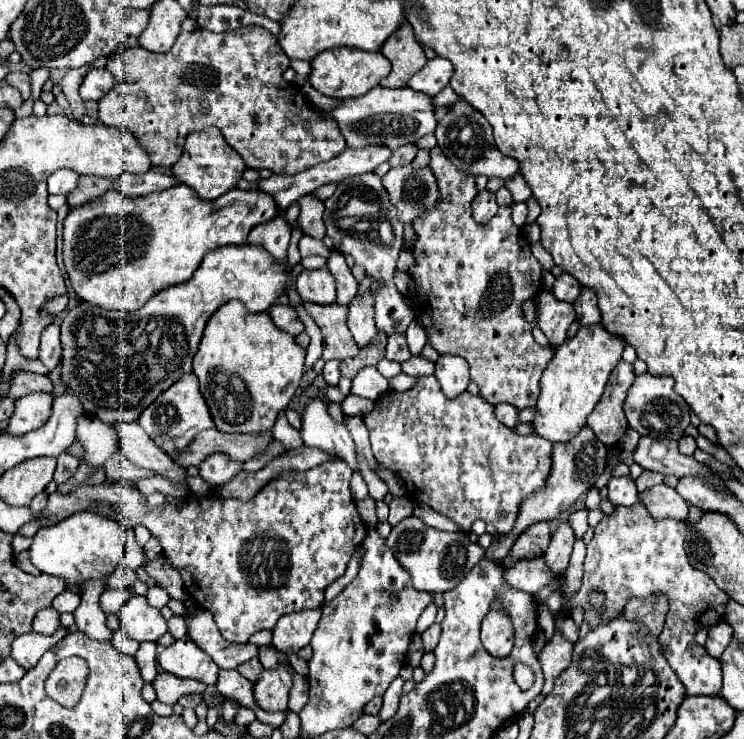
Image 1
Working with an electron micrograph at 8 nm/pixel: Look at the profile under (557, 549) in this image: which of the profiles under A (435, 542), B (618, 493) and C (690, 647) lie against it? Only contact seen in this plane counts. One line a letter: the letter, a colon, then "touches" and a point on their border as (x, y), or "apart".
A: apart
B: apart
C: touches (549, 567)

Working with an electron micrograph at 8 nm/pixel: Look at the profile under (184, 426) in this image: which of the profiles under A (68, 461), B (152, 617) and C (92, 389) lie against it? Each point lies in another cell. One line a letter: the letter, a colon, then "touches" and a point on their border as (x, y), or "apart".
A: apart
B: apart
C: touches (161, 393)

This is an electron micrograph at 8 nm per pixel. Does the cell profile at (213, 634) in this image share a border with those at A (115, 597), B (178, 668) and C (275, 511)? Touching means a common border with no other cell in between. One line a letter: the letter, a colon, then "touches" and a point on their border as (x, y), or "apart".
A: apart
B: touches (204, 651)
C: touches (219, 628)

